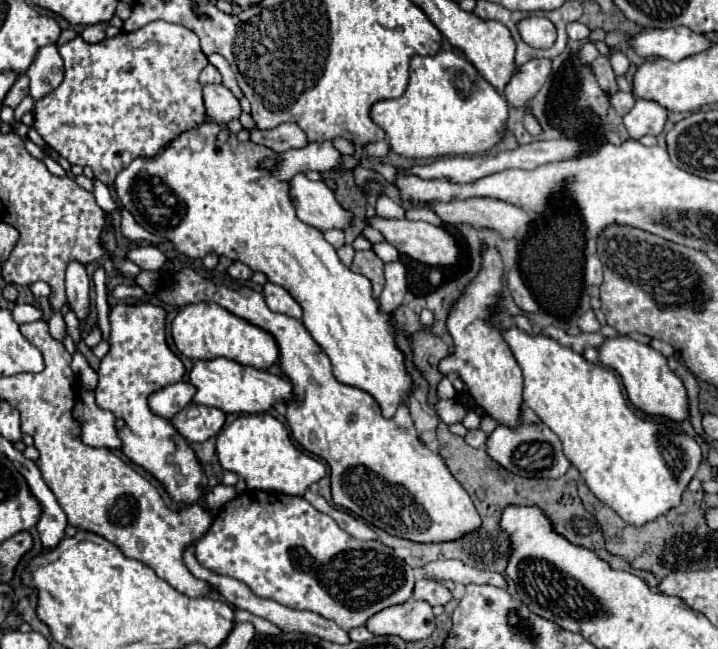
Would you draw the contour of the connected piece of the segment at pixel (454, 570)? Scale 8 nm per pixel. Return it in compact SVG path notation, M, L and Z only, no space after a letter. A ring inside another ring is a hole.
M436 560L436 562L428 562L422 570L424 570L424 574L428 578L438 580L438 582L452 580L452 582L460 582L460 584L490 584L490 586L506 588L506 580L504 580L502 574L478 570L474 566L464 564L462 560Z

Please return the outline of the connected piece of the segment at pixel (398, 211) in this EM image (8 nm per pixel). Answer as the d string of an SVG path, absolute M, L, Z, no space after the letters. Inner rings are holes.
M380 196L376 202L376 212L382 218L394 218L394 220L404 220L406 218L406 210L396 204L394 200L390 200L388 196Z

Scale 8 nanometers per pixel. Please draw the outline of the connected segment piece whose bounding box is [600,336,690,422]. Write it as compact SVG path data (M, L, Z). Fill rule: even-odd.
M606 338L600 346L600 362L616 370L624 382L628 400L648 416L664 416L674 422L690 418L690 400L682 380L668 368L666 358L648 344L640 344L632 338Z

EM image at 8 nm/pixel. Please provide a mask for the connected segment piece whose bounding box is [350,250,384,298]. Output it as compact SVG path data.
M374 250L356 252L350 270L370 278L370 282L374 286L374 298L380 296L380 292L384 288L384 262L374 254Z

